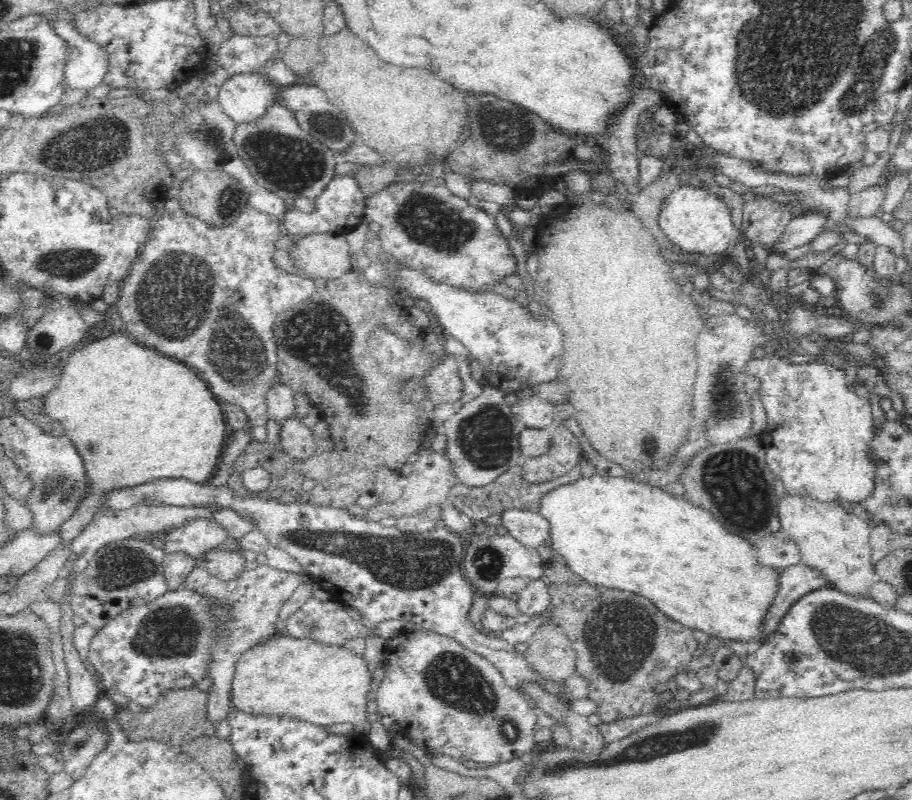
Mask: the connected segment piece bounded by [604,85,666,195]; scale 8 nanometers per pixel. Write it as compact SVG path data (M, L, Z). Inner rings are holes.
M640 85L634 90L634 100L628 104L626 110L622 110L618 116L610 120L612 128L604 134L605 148L609 152L609 174L618 185L623 187L625 195L638 195L643 190L640 183L638 141L634 135L640 116L644 110L652 106L666 105L666 93L656 89L646 89Z

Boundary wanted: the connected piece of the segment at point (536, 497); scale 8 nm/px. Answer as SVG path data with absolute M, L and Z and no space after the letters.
M584 457L568 474L563 474L551 481L532 482L528 479L524 479L524 475L522 475L522 465L523 464L512 467L508 472L505 472L502 476L494 479L494 482L490 482L490 484L486 486L470 487L462 483L452 486L452 490L450 490L447 497L447 503L456 506L456 508L472 517L476 522L488 518L488 516L502 514L504 510L510 509L538 512L538 510L540 510L540 502L542 502L542 498L544 498L548 492L556 490L558 486L570 484L581 478L588 478L598 474L594 462Z

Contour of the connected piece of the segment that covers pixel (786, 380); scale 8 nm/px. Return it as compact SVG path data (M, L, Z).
M778 352L772 356L766 356L759 354L755 358L752 358L748 364L746 364L746 373L760 378L760 388L758 389L762 405L766 412L768 412L768 428L764 432L758 433L758 439L762 440L762 443L766 444L768 448L768 464L770 468L782 476L784 484L786 484L786 490L798 490L798 494L814 494L814 497L820 500L834 500L848 504L848 500L852 500L852 503L858 503L862 499L865 499L873 491L873 464L871 464L870 453L868 453L867 444L873 435L872 413L870 409L870 401L868 398L856 395L848 387L846 381L846 371L839 369L830 363L823 362L819 359L805 359L798 364L790 364L786 361L786 358L780 358L784 356L784 353Z

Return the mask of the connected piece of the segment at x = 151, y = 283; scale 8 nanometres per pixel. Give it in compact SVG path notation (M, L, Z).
M248 206L240 214L240 217L236 216L236 220L230 224L218 225L217 227L208 225L205 220L189 214L186 210L179 209L170 213L160 210L158 216L153 220L149 240L143 246L137 260L133 262L134 270L130 270L130 278L126 278L126 282L122 282L122 302L116 302L120 306L118 311L120 311L120 316L124 322L124 330L130 334L130 338L134 338L140 346L150 346L150 348L164 352L166 356L176 358L176 360L184 362L186 366L194 368L196 374L202 374L202 379L208 383L210 391L219 400L227 402L227 404L240 405L254 426L266 425L266 422L270 420L268 399L266 398L268 398L268 392L272 390L274 384L282 383L281 378L278 378L278 362L280 359L278 359L278 348L276 348L276 340L274 340L274 320L282 312L288 312L294 306L298 306L300 302L308 300L317 288L315 279L312 277L302 278L298 274L288 274L276 266L274 252L276 252L276 241L281 238L282 223L282 217L262 213L252 206Z

